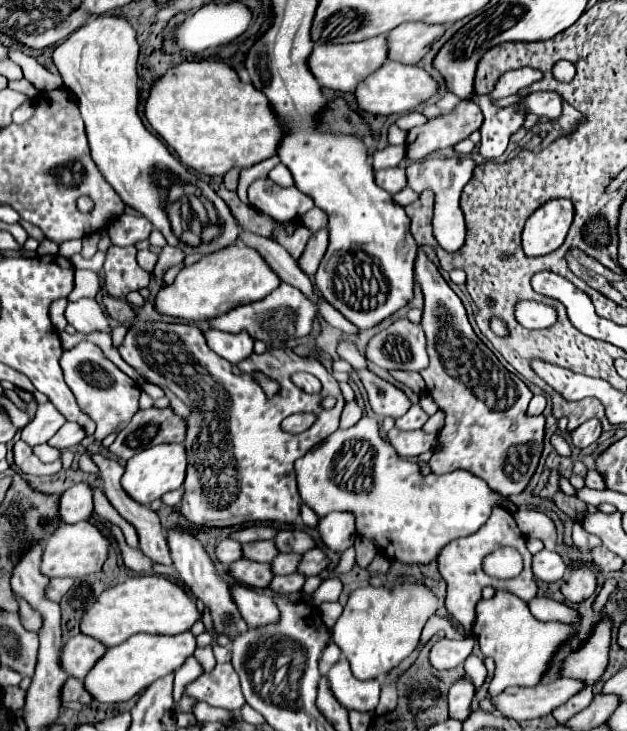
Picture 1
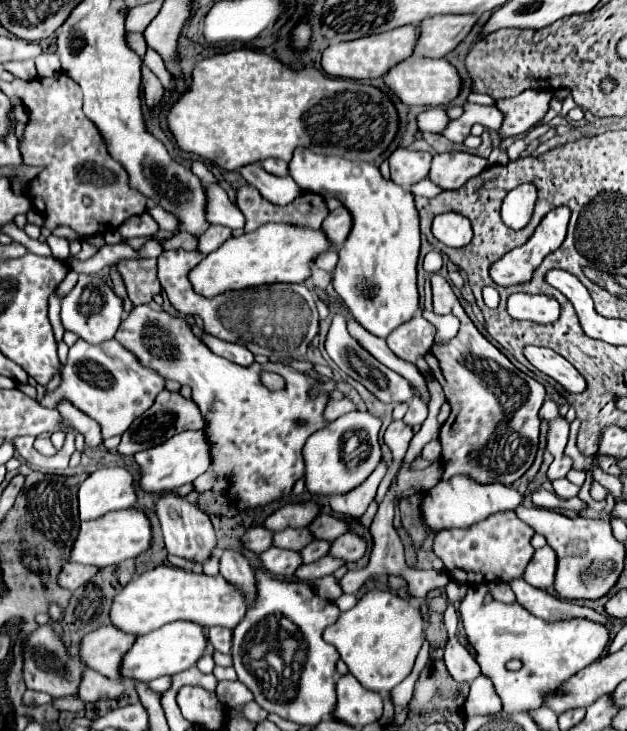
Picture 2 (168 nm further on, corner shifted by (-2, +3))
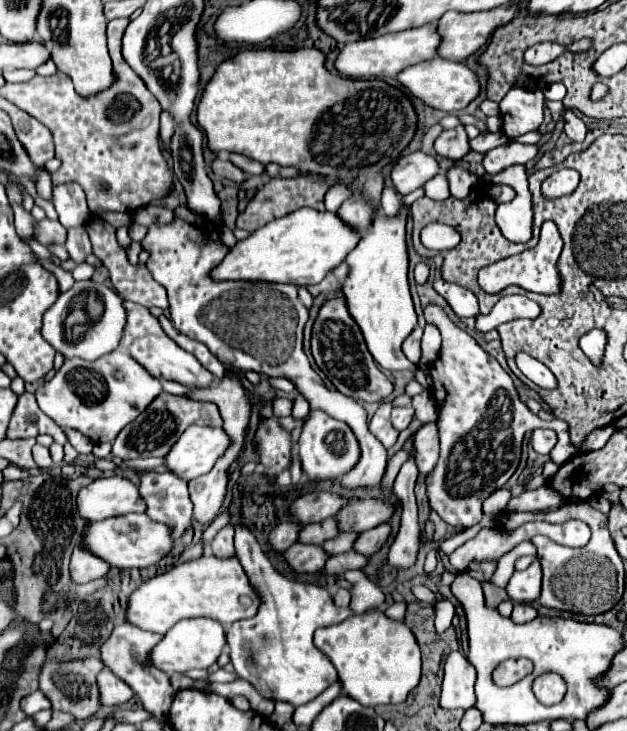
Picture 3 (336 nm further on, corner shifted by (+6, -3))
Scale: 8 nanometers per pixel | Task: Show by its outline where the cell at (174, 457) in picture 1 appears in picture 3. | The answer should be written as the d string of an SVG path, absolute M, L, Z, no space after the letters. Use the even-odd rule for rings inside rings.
M189 426L167 454L167 468L187 482L207 474L215 462L227 452L231 438L223 428Z

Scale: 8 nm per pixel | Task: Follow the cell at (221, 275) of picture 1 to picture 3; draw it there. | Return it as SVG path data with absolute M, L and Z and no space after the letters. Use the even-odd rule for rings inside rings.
M299 208L293 214L277 218L255 230L249 238L239 240L225 256L221 266L213 268L213 278L221 280L265 280L289 282L297 286L319 284L361 240L361 232L345 224L335 212Z

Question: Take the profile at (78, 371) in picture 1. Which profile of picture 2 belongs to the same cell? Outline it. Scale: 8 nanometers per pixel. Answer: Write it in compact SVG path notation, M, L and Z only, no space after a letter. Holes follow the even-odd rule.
M79 338L69 348L69 356L67 356L67 362L65 362L63 374L61 374L61 386L53 394L47 394L39 404L45 406L45 408L55 408L61 398L67 398L69 402L73 402L73 406L77 406L81 412L85 412L87 416L91 416L93 420L99 422L101 434L103 434L103 440L105 440L105 438L111 438L111 436L121 436L131 426L131 422L137 416L141 416L153 404L155 396L163 390L163 384L165 384L165 380L161 376L157 376L149 368L143 368L137 362L137 358L133 354L129 354L117 340L107 340L107 342L101 342L101 344L89 344L83 338Z

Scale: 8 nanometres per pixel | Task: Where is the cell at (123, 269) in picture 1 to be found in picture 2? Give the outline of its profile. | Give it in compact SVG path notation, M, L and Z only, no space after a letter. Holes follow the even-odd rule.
M119 260L117 270L127 288L127 296L135 306L149 304L151 298L161 292L155 260Z

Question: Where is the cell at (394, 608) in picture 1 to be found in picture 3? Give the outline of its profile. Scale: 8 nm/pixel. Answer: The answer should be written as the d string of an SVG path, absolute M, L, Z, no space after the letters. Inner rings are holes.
M365 612L359 616L351 616L349 620L315 630L315 646L331 660L339 674L341 690L349 698L357 700L361 706L379 706L379 704L401 704L407 700L409 692L417 688L421 680L421 652L413 632L403 624L389 620L381 612Z

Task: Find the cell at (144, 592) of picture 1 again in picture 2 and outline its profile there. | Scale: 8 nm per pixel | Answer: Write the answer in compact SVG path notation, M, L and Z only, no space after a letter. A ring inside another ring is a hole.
M163 564L133 578L113 598L109 620L115 628L123 632L129 632L133 636L143 636L175 620L195 622L207 628L223 626L233 630L241 622L245 612L247 612L245 600L241 600L241 594L231 584L225 584L221 576L211 578L205 574L195 574L189 570Z

